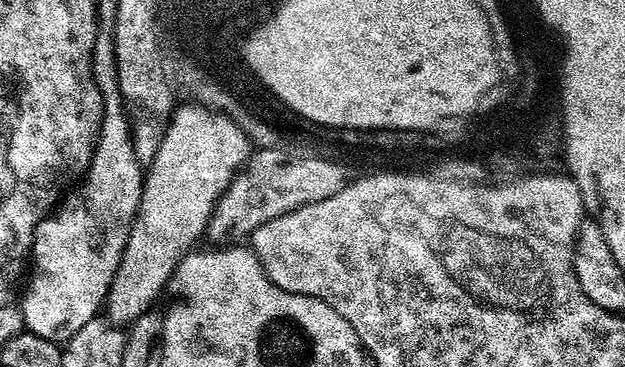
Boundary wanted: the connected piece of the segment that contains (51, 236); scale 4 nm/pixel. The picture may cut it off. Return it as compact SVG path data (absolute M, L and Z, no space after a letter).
M97 30L92 50L92 76L100 94L104 97L104 119L100 123L100 136L96 139L96 148L92 150L92 164L89 165L79 186L63 200L59 210L40 224L30 252L32 280L24 291L24 300L19 300L18 303L27 330L34 332L38 337L46 337L61 345L67 344L68 340L74 337L74 333L78 333L78 329L86 325L86 321L97 318L101 314L118 265L124 259L124 250L128 234L132 231L132 223L136 220L137 211L140 210L145 172L134 153L130 119L124 116L126 100L120 93L120 84L115 70L115 34L111 30Z

